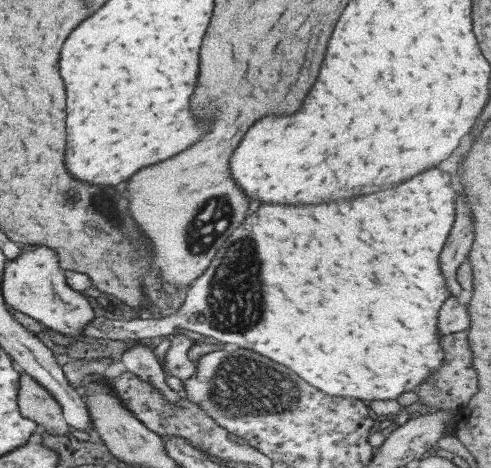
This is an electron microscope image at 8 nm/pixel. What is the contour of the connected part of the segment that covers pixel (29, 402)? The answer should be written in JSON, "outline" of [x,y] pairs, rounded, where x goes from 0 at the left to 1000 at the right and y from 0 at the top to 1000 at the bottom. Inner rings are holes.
{"outline":[[[37,791],[37,801],[35,868],[39,868],[39,885],[55,889],[73,908],[88,910],[90,921],[108,932],[143,923],[145,915],[128,893],[120,861],[57,799]]]}

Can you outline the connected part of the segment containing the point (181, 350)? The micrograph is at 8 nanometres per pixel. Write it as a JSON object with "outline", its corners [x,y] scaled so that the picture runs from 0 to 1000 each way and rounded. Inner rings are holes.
{"outline":[[[354,714],[344,733],[344,746],[336,752],[336,778],[328,780],[334,799],[369,814],[393,803],[395,771],[385,769],[379,756],[395,731],[373,714]]]}

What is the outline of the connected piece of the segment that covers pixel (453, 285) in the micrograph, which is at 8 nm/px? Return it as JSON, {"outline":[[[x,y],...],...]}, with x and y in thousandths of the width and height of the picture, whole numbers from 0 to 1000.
{"outline":[[[943,419],[931,423],[927,432],[927,474],[923,487],[902,521],[902,538],[894,538],[894,577],[906,594],[906,611],[919,624],[919,632],[935,628],[935,607],[927,603],[927,581],[935,560],[951,547],[959,513],[963,513],[963,496],[959,496],[959,466],[955,466],[955,449],[943,436]]]}

